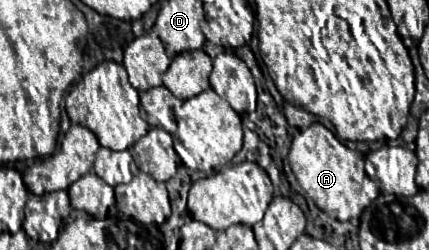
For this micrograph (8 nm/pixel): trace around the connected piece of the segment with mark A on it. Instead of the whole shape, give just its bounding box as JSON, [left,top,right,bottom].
[289,123,379,221]

